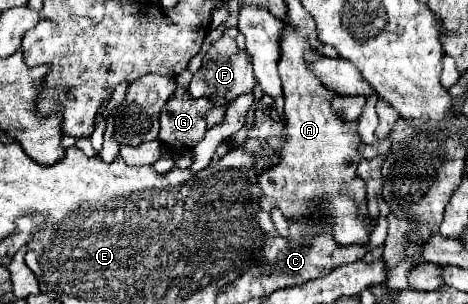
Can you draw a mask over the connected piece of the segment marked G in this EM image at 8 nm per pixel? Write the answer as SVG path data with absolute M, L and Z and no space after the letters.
M178 87L160 115L160 141L172 149L192 149L206 133L206 115L214 107L208 97L190 99L188 91Z

